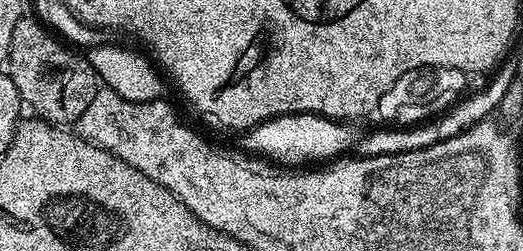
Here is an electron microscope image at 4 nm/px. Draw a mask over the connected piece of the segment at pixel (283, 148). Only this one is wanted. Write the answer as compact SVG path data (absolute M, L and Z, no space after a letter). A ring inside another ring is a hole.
M290 113L266 120L249 129L243 136L243 149L252 154L279 162L304 162L320 158L333 158L343 155L344 150L353 147L356 133L349 123L336 121L330 117L318 116L314 113Z

